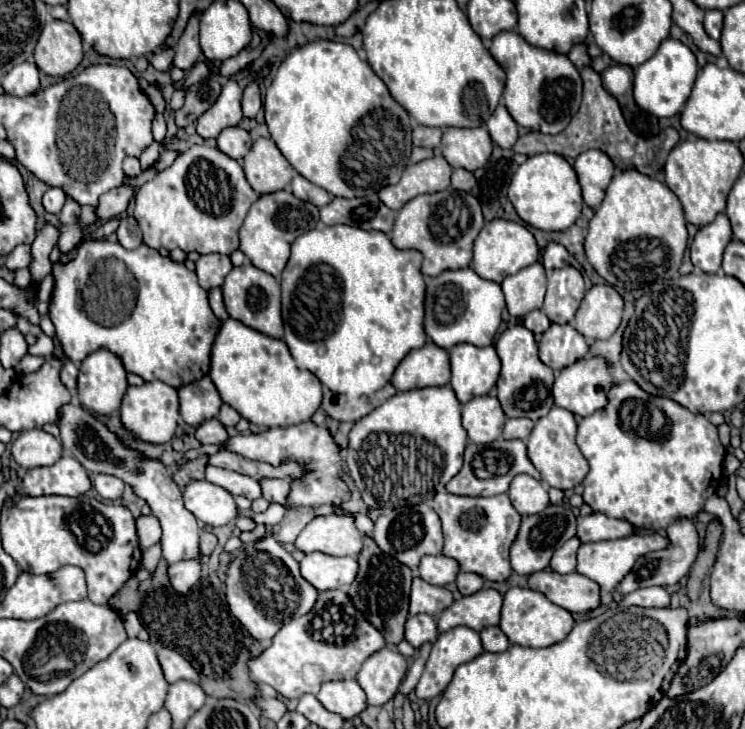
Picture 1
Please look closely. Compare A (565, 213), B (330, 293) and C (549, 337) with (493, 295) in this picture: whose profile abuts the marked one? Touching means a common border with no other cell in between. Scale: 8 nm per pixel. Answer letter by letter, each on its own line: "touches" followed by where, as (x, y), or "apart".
A: apart
B: touches (423, 308)
C: apart

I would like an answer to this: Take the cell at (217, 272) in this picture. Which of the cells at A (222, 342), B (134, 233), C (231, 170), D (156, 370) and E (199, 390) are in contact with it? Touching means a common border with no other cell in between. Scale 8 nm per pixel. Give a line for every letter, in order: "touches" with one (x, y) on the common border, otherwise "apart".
A: apart
B: apart
C: touches (216, 252)
D: touches (199, 284)
E: apart

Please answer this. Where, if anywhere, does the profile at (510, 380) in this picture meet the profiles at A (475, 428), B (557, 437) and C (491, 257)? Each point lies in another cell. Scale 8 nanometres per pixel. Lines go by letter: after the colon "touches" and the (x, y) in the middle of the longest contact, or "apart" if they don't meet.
A: touches (500, 404)
B: touches (545, 414)
C: apart

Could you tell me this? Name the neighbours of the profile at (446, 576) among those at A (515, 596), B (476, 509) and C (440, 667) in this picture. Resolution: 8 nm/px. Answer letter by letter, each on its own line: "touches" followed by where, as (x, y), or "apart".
A: apart
B: touches (452, 558)
C: apart

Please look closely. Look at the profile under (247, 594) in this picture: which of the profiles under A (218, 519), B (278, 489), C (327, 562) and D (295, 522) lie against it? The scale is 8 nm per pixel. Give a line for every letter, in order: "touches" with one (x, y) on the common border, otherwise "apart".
A: apart
B: apart
C: touches (307, 580)
D: touches (277, 540)

